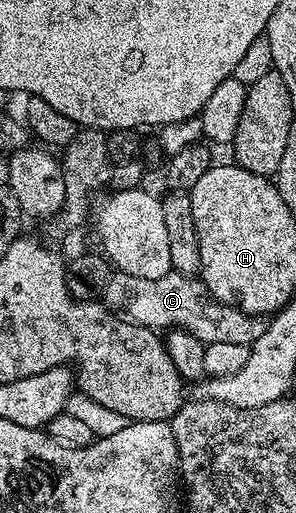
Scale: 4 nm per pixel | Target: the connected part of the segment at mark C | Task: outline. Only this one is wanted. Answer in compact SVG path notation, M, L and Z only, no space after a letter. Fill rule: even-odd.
M117 271L110 274L109 279L105 283L103 292L103 302L110 312L123 313L124 318L131 323L138 323L144 327L154 329L180 329L187 334L193 334L201 343L221 343L234 345L252 345L256 339L263 337L263 329L266 320L259 315L248 315L226 303L221 303L213 296L210 291L201 282L200 278L190 278L188 275L180 275L179 272L168 271L163 277L158 279L148 279L147 277L131 277L127 273Z

